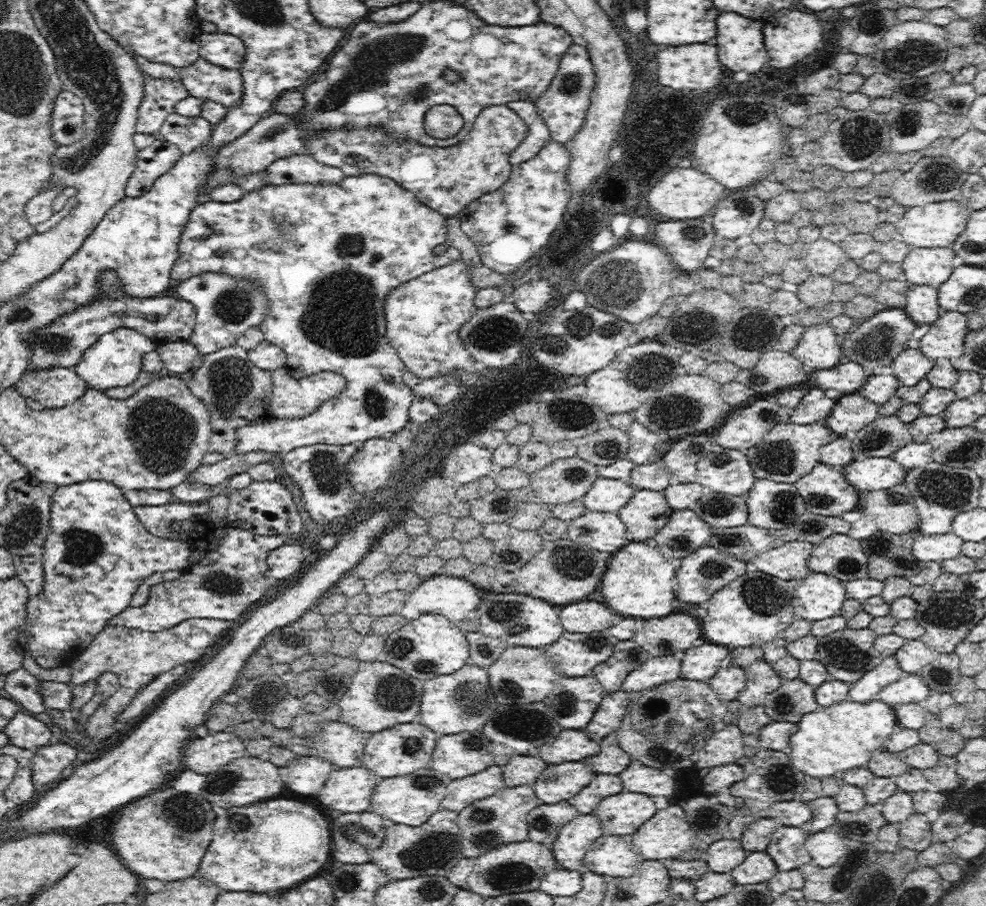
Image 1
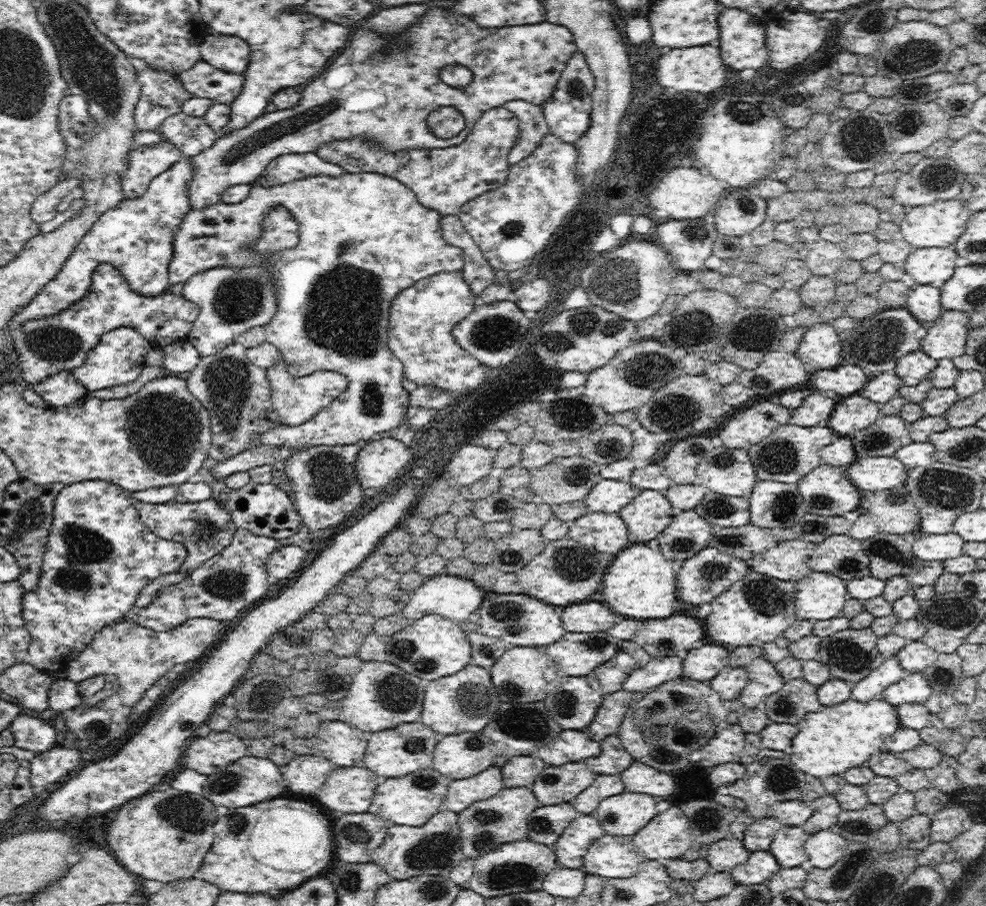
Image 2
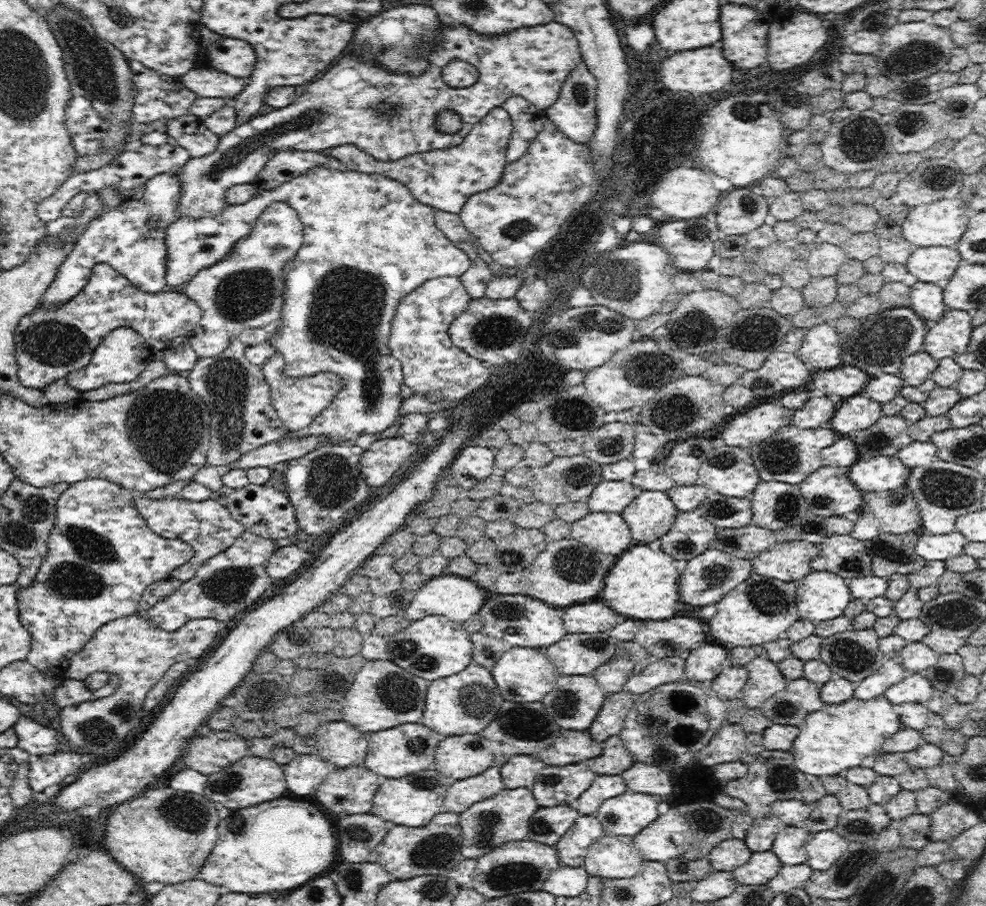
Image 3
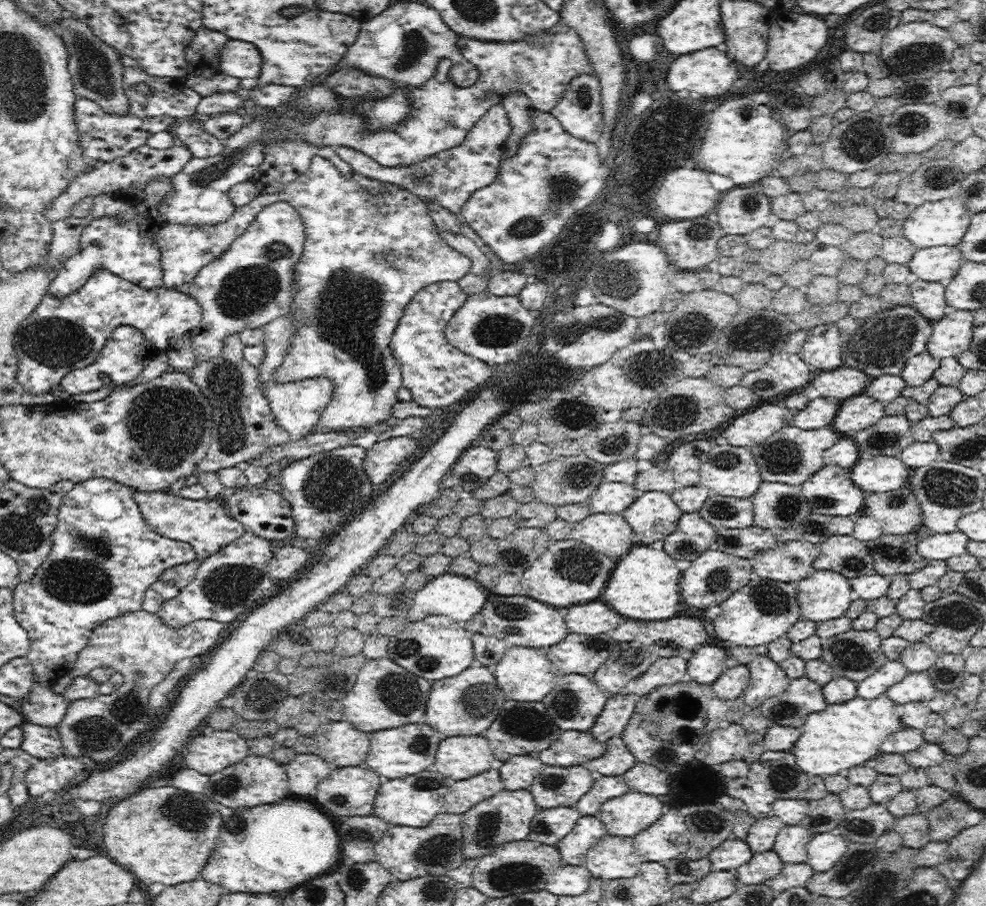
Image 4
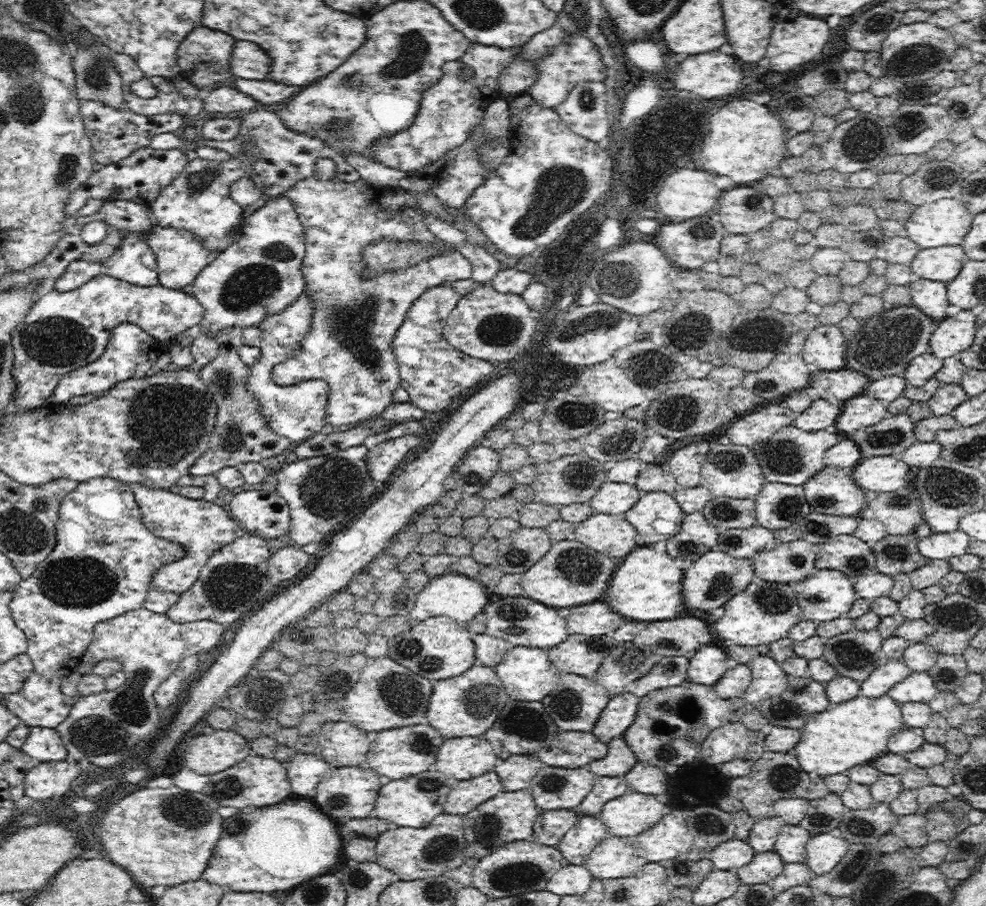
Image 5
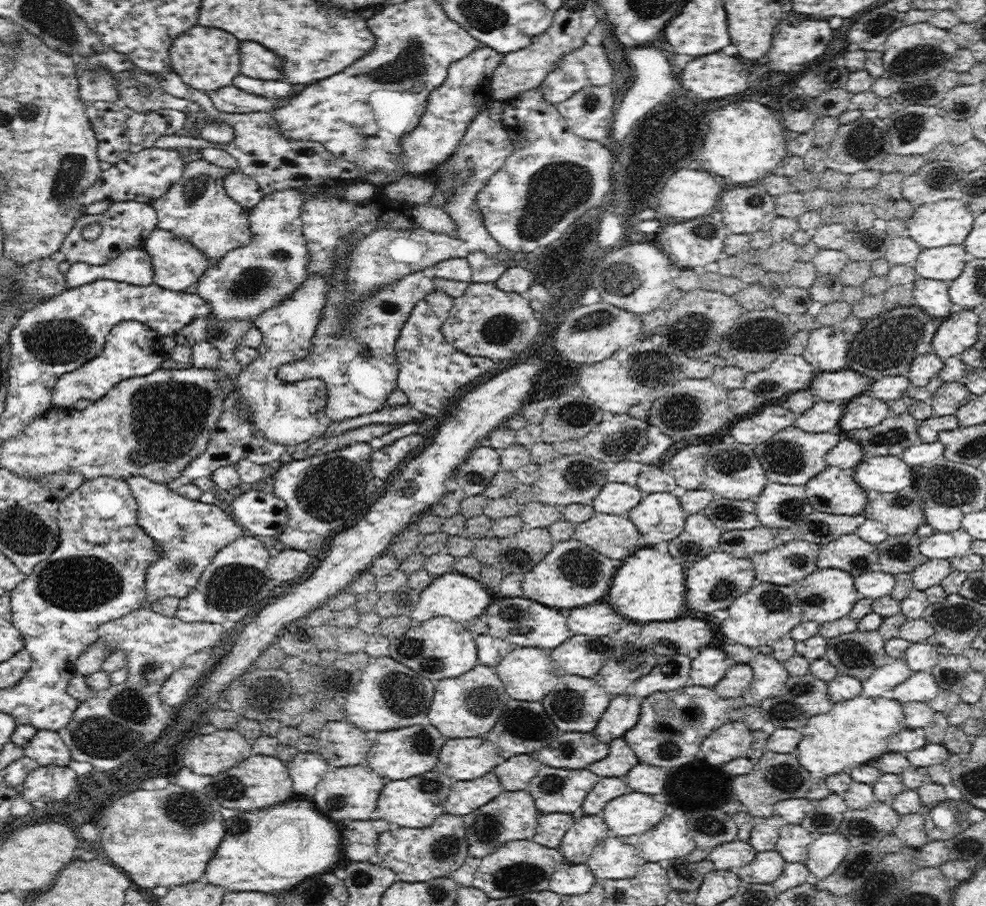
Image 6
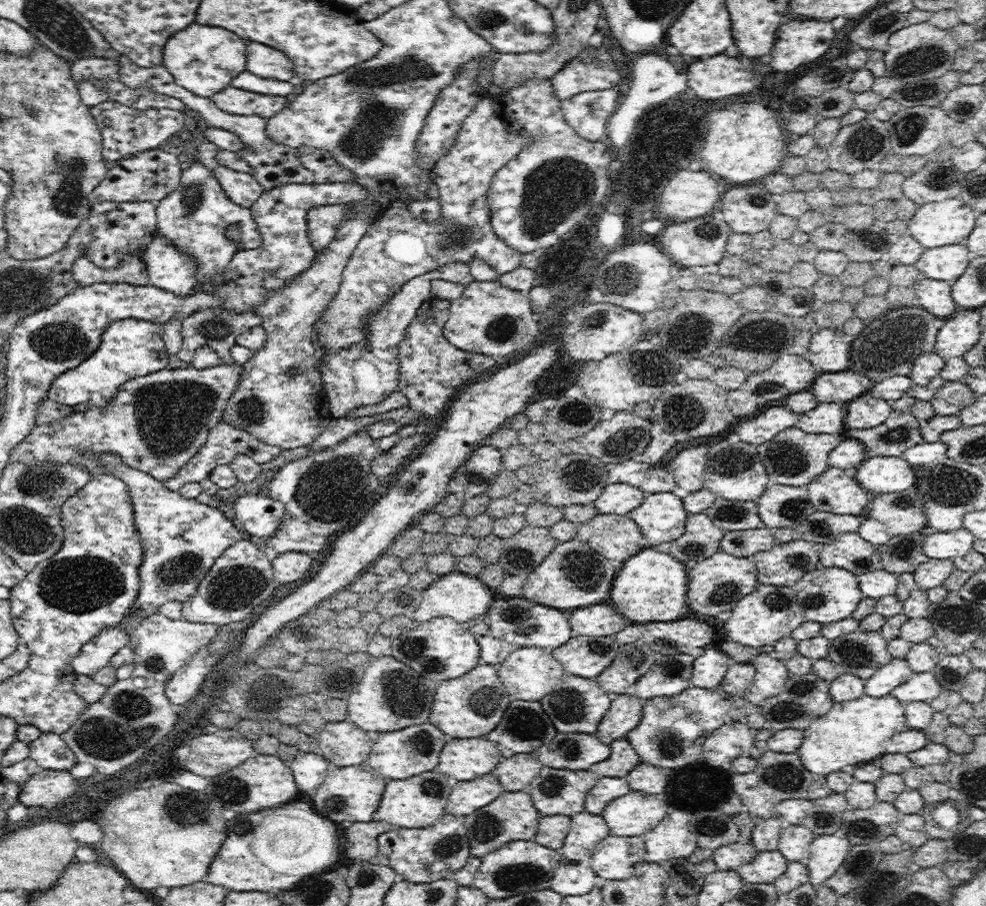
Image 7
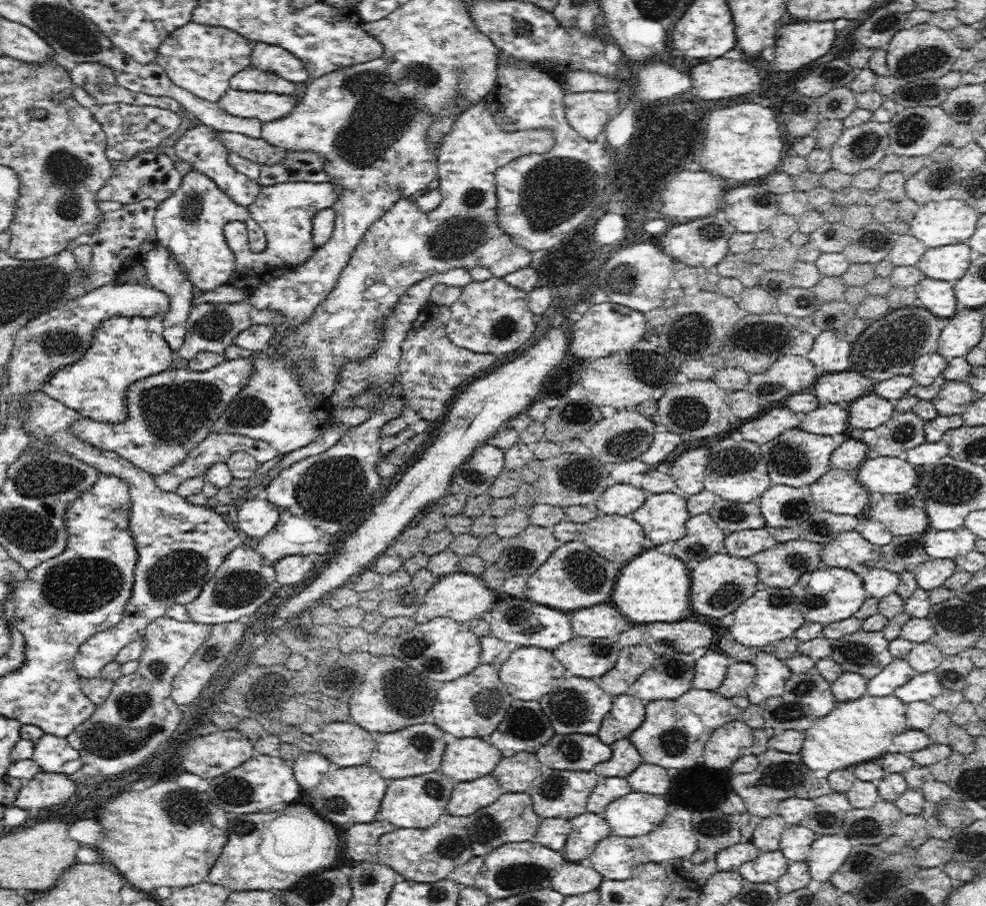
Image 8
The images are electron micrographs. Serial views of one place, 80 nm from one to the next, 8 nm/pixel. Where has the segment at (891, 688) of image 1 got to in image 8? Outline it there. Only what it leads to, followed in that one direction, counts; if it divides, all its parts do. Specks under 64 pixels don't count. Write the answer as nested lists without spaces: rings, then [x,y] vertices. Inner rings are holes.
[[[935,671],[916,674],[907,684],[895,691],[895,696],[906,704],[914,701],[932,701],[941,695],[942,686]]]

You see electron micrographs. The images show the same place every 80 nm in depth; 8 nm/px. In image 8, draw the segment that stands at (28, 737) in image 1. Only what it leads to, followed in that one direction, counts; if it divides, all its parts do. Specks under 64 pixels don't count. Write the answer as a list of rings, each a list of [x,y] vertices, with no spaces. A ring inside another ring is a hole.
[[[44,733],[34,744],[31,756],[42,771],[74,774],[83,766],[78,750],[72,748],[67,737]]]

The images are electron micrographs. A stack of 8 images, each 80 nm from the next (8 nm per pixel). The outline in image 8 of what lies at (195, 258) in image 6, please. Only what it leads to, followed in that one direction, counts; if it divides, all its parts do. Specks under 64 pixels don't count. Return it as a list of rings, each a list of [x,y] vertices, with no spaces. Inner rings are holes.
[[[157,243],[154,248],[150,248],[141,263],[144,265],[144,268],[146,268],[150,286],[156,290],[165,292],[169,296],[169,309],[163,320],[163,335],[166,341],[168,341],[172,352],[178,352],[184,342],[188,314],[190,314],[190,310],[193,307],[192,300],[194,299],[194,292],[192,292],[192,290],[194,290],[194,285],[190,283],[190,280],[186,277],[186,273],[182,273],[174,257],[169,254],[160,243]]]

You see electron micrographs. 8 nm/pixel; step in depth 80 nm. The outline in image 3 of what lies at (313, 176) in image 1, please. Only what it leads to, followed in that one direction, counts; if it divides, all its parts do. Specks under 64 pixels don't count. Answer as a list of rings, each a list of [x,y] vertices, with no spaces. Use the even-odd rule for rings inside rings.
[[[283,150],[272,155],[253,183],[261,190],[274,190],[279,184],[298,178],[314,168],[332,168],[340,172],[347,170],[346,166],[333,156],[326,155],[324,151]]]

